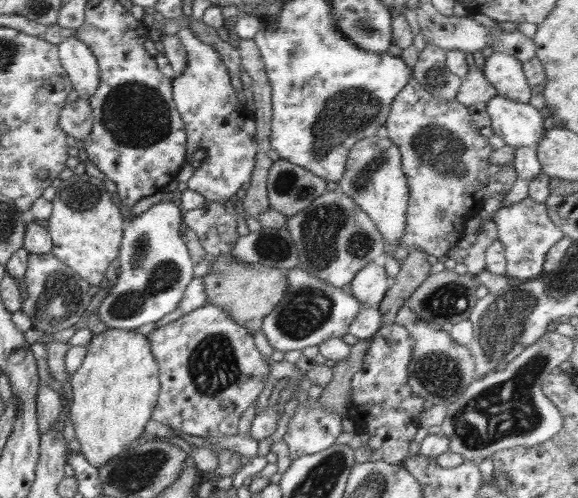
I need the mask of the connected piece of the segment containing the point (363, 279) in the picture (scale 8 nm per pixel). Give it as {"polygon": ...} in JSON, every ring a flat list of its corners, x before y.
{"polygon":[[367,263,351,281,352,297,361,301,365,307,377,307,385,298,393,283,383,265]]}

